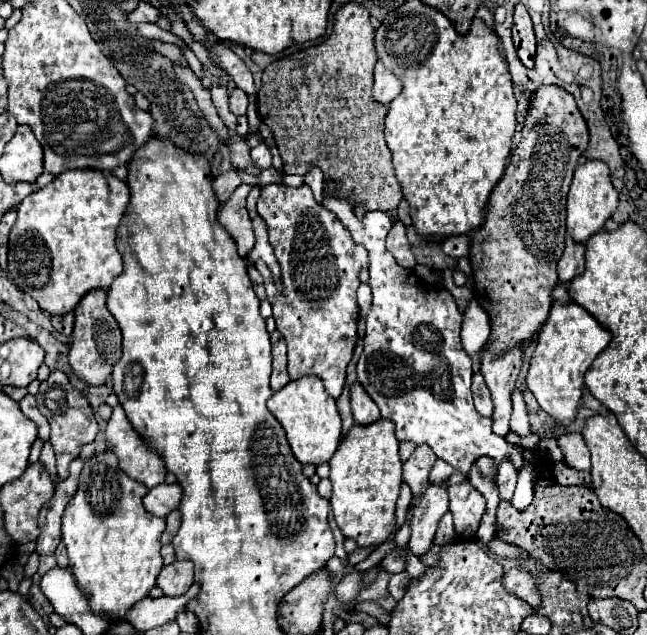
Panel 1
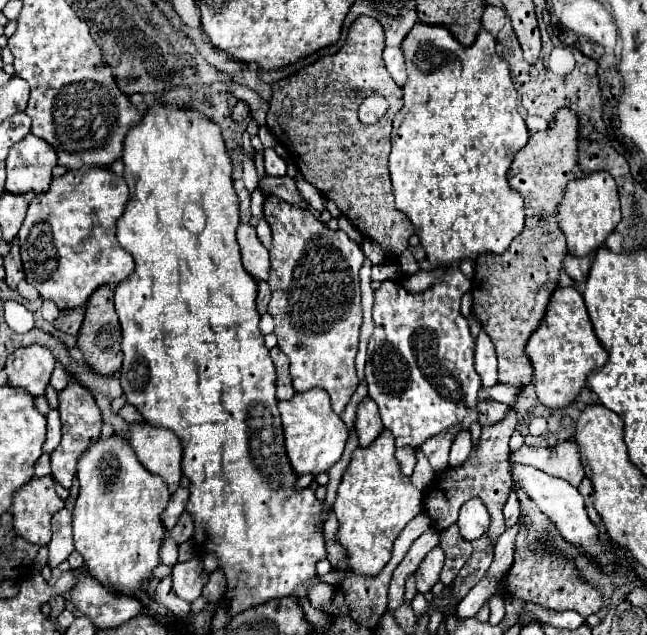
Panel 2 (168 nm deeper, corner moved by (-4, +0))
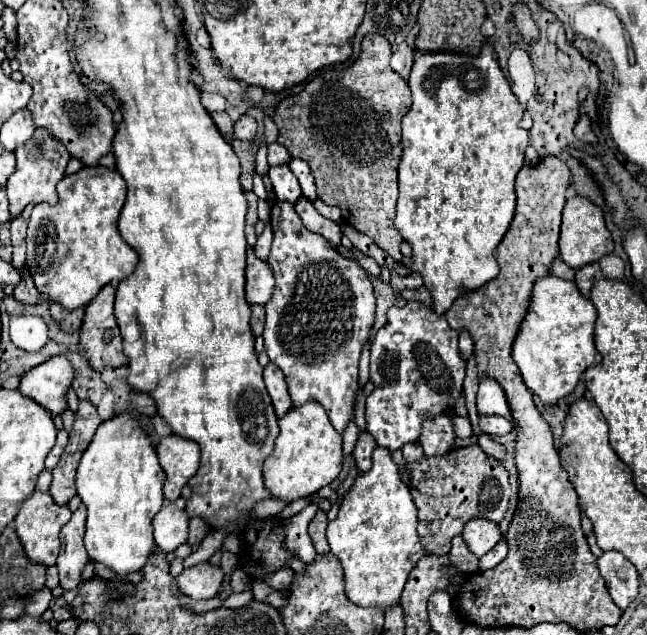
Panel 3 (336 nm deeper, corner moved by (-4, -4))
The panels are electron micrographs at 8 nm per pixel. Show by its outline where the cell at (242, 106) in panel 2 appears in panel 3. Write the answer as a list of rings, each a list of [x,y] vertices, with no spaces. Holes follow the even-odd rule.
[[[241,116],[235,122],[235,136],[239,140],[253,140],[257,134],[257,122],[251,116]]]

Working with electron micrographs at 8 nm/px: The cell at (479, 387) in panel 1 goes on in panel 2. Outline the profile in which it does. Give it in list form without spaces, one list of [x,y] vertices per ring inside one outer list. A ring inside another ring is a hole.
[[[481,400],[479,402],[479,424],[485,426],[485,424],[495,424],[499,422],[505,414],[507,414],[509,406],[503,406],[499,402],[493,402],[493,400]]]

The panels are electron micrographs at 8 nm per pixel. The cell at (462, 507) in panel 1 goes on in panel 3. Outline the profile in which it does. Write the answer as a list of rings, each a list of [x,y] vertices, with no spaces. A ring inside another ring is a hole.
[[[475,518],[473,522],[467,522],[467,526],[463,530],[463,538],[465,538],[469,550],[477,558],[481,558],[503,538],[503,534],[495,522]]]

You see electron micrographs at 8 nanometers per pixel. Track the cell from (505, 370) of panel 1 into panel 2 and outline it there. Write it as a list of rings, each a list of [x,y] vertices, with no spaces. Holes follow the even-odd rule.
[[[509,408],[503,422],[497,422],[493,426],[483,426],[481,438],[479,438],[479,448],[473,450],[459,468],[445,468],[443,472],[439,472],[433,478],[433,482],[423,490],[425,512],[431,516],[435,530],[445,530],[447,526],[455,524],[461,504],[467,502],[469,498],[479,496],[491,512],[491,523],[488,529],[490,541],[495,545],[497,538],[505,532],[505,518],[503,518],[501,508],[503,508],[503,502],[507,500],[509,490],[513,488],[511,474],[507,470],[507,450],[509,450],[507,442],[511,438],[511,432],[515,430],[517,422],[519,422],[517,412],[513,408]]]

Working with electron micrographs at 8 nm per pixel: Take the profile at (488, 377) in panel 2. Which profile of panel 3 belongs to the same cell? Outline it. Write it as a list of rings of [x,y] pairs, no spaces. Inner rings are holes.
[[[483,378],[483,382],[479,384],[477,414],[479,416],[497,414],[497,416],[507,416],[507,418],[511,416],[511,410],[507,406],[507,398],[503,396],[503,388],[491,378]]]

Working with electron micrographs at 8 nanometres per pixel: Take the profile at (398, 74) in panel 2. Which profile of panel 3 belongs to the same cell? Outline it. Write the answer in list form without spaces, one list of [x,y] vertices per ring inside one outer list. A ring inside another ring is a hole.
[[[401,44],[399,48],[395,48],[393,52],[393,58],[391,58],[391,68],[403,76],[405,80],[409,78],[409,72],[411,72],[411,66],[413,66],[413,48],[409,44]]]

